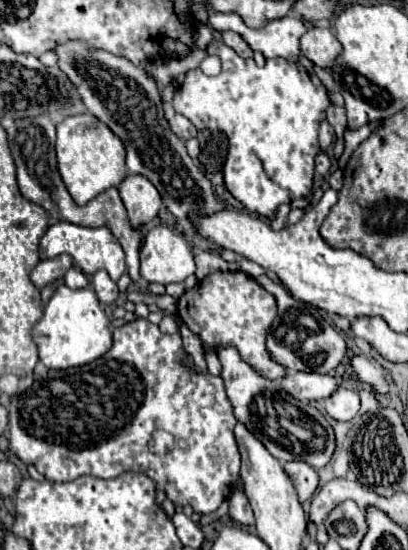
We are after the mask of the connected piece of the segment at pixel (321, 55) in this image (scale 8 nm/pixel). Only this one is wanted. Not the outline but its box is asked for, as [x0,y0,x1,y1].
[301,26,341,68]

